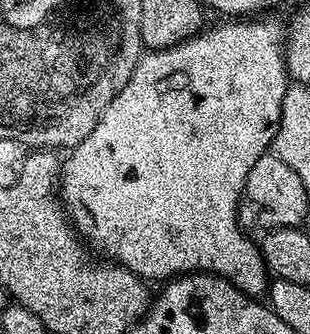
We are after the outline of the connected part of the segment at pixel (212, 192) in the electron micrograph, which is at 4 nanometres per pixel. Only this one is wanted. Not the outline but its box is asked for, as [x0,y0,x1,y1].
[59,19,291,298]

